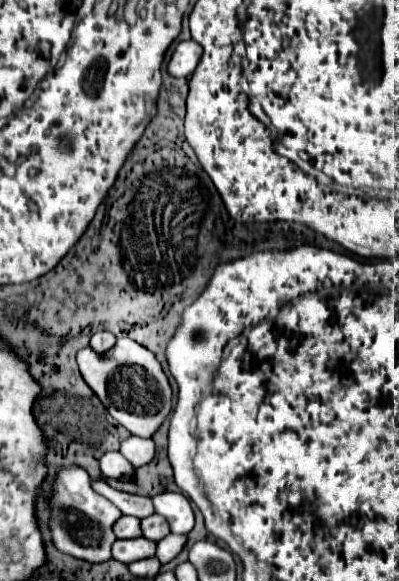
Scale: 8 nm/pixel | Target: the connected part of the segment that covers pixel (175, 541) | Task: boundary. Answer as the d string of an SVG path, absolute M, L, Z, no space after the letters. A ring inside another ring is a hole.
M174 533L166 535L166 537L158 543L156 557L158 557L162 563L172 561L172 559L174 559L182 549L184 549L186 541L188 541L188 537L186 537L186 535L174 535Z

